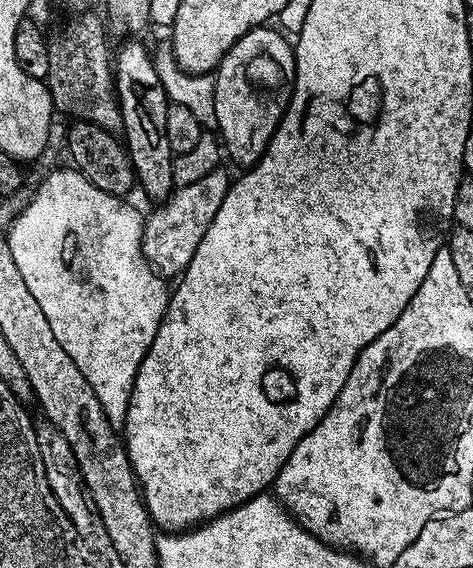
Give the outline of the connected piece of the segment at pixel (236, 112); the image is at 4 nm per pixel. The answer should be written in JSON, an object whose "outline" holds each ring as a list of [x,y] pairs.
{"outline":[[[265,25],[263,27],[256,27],[253,31],[247,31],[239,41],[227,53],[222,57],[219,67],[216,68],[214,72],[214,78],[216,80],[216,88],[214,89],[214,109],[216,110],[216,127],[218,128],[219,138],[222,140],[223,150],[226,152],[227,158],[228,155],[236,163],[241,163],[241,168],[247,169],[253,164],[256,160],[260,158],[261,155],[265,154],[268,149],[268,143],[276,134],[278,125],[283,120],[284,110],[288,108],[288,102],[292,96],[292,86],[296,80],[296,52],[294,50],[293,44],[288,43],[283,39],[285,36],[281,34],[279,30],[271,31],[271,26]]]}

